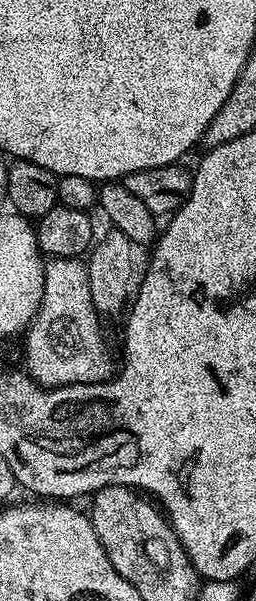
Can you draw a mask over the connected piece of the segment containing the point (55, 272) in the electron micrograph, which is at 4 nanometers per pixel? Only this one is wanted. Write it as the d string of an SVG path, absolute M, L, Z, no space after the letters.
M48 258L43 265L41 305L25 332L27 344L23 351L27 354L27 374L42 387L106 383L113 371L102 325L89 293L86 266L79 259Z

